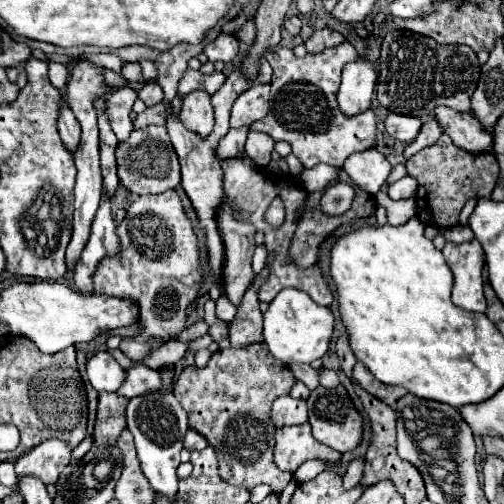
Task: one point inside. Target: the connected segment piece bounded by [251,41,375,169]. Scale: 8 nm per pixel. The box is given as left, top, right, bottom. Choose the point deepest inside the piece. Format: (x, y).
(304, 113)

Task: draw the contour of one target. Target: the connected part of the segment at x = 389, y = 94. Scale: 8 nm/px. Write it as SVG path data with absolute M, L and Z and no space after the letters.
M389 31L381 43L377 99L393 113L423 117L437 105L457 111L471 111L469 97L479 81L479 61L467 45L437 45L429 37L409 31Z

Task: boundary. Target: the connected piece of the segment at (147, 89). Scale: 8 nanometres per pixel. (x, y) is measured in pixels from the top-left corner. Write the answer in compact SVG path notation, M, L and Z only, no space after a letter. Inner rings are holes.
M149 81L141 91L139 91L139 99L147 105L147 107L153 107L157 103L163 101L163 89L155 83L155 81Z

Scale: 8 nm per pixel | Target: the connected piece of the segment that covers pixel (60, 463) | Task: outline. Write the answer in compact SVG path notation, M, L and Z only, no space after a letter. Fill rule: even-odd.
M49 439L35 449L21 455L21 459L15 461L15 473L17 477L33 475L41 479L43 483L55 483L59 473L71 463L71 447L67 443Z

